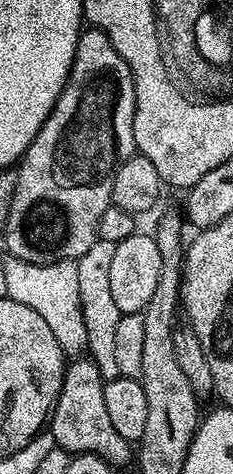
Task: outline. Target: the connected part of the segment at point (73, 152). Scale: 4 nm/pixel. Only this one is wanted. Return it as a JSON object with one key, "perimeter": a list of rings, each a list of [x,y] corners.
{"perimeter":[[[94,28],[84,29],[73,52],[71,75],[63,83],[63,91],[55,100],[55,107],[47,113],[45,124],[24,152],[17,173],[20,176],[47,176],[47,190],[55,190],[57,198],[65,198],[65,206],[75,206],[75,222],[93,222],[95,216],[101,216],[101,212],[112,205],[113,180],[119,165],[136,153],[134,115],[135,81],[129,64],[125,64],[105,32]]]}

